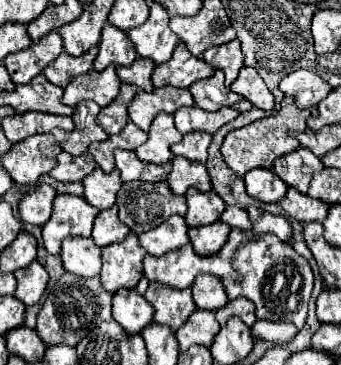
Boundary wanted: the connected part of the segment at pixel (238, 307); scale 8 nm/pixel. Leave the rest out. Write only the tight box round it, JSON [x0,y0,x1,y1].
[215,298,257,326]

